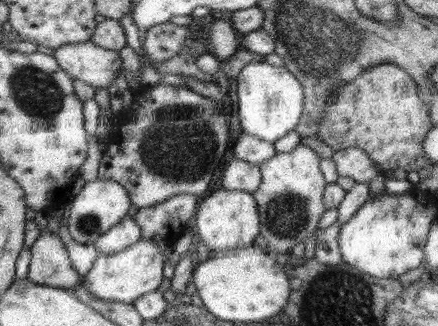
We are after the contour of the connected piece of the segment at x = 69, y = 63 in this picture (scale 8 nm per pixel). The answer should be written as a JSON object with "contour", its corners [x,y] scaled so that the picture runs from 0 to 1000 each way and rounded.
{"contour":[[[208,126],[142,138],[112,160],[144,218],[215,273],[247,273],[251,248],[281,215],[267,156],[235,150]]]}

